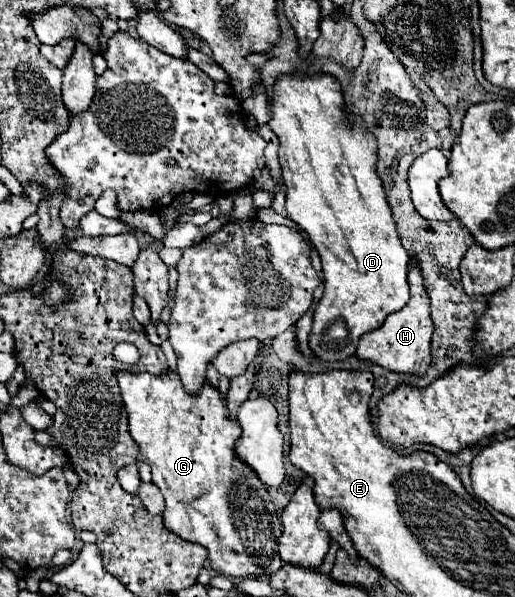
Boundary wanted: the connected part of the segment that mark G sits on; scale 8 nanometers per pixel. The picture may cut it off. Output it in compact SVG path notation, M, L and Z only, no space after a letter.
M172 370L160 376L148 372L118 372L116 378L120 384L124 408L128 412L130 434L140 446L138 460L152 466L152 482L158 484L164 494L166 510L162 516L166 528L184 540L206 546L210 566L224 576L270 576L274 570L282 568L284 562L278 558L280 516L258 474L254 474L254 470L236 456L234 444L242 430L236 420L228 420L226 398L218 386L206 380L198 394L188 394L180 382L180 376Z

